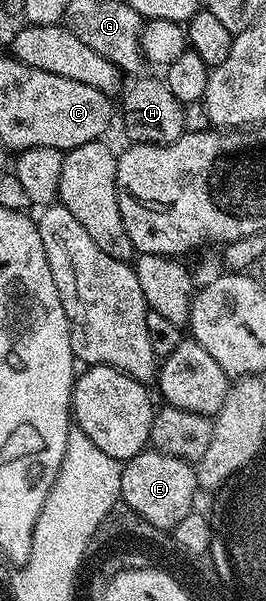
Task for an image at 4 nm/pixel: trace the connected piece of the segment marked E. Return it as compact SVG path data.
M147 449L123 464L120 497L155 530L172 531L191 511L196 475L191 462Z

